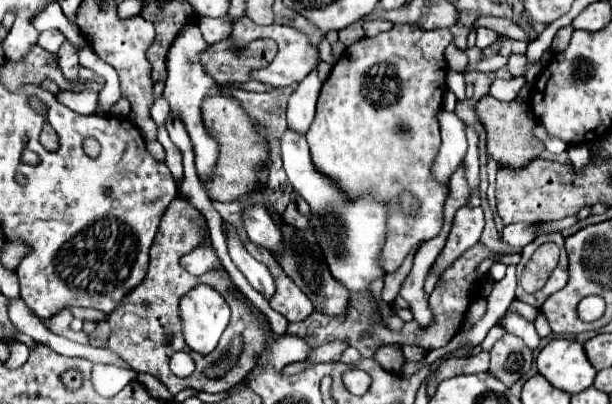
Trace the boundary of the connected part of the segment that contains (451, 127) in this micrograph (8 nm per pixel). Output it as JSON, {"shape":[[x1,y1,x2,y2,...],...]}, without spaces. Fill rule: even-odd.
{"shape":[[449,111,439,113,441,145,437,161,433,163,433,175,447,183,453,175,453,169,463,161,467,153,467,139,465,139,465,125,463,121]]}

